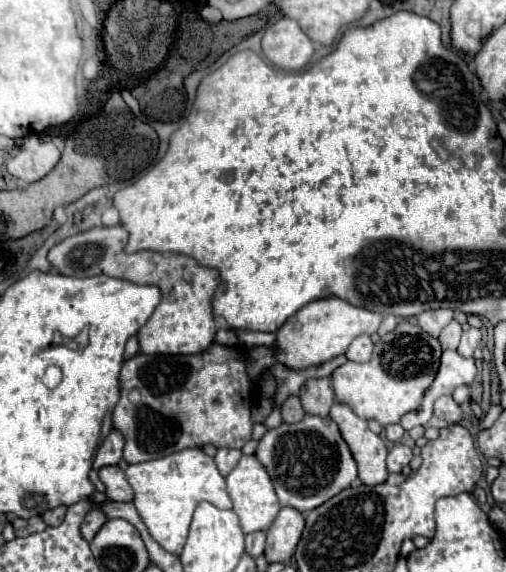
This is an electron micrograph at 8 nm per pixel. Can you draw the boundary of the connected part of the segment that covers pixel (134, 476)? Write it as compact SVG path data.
M185 448L181 452L131 464L125 476L135 490L133 504L147 526L153 540L167 552L179 556L189 534L193 510L199 502L211 502L217 508L231 508L231 498L225 488L225 478L217 470L217 464L201 448Z

